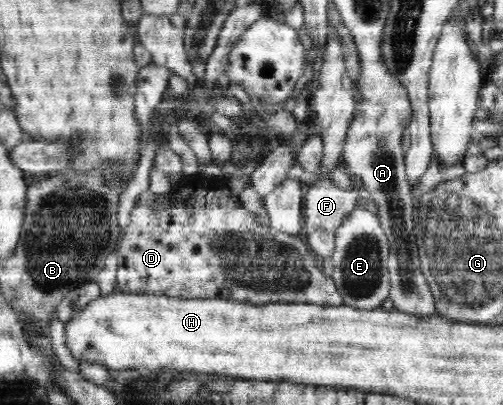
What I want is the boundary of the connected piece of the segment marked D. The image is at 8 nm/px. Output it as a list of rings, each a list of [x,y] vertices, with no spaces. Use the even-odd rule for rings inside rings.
[[[201,176],[197,180],[183,180],[177,188],[168,196],[169,208],[154,210],[153,202],[157,194],[150,190],[144,191],[136,198],[136,203],[131,212],[131,222],[125,227],[123,238],[117,246],[116,258],[118,260],[116,287],[126,293],[139,293],[142,295],[167,295],[178,299],[225,299],[245,301],[251,304],[265,304],[269,302],[291,302],[319,305],[344,304],[344,297],[337,291],[337,286],[330,278],[323,278],[323,274],[313,266],[314,256],[311,256],[308,245],[299,238],[285,232],[273,231],[271,227],[259,222],[255,213],[248,212],[242,205],[239,197],[233,195],[223,180],[211,180]]]

